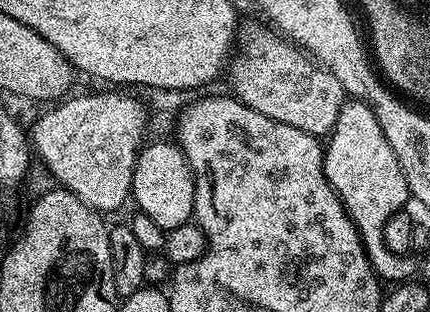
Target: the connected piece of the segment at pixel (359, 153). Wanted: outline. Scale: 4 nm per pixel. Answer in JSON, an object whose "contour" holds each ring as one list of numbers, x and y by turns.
{"contour":[[358,99,344,100,341,111,337,115,335,128,329,134,323,154,323,170,327,181,335,188,335,193,343,200,359,238,363,240,363,250,367,253,373,271,380,279,387,277,402,278,405,274,405,256,396,255,385,247,385,223,395,213,404,208,409,201,407,180,397,163,397,155,393,155,393,147,389,147,389,139,385,139,385,131,381,131,381,123,377,123,377,115,364,101]]}

